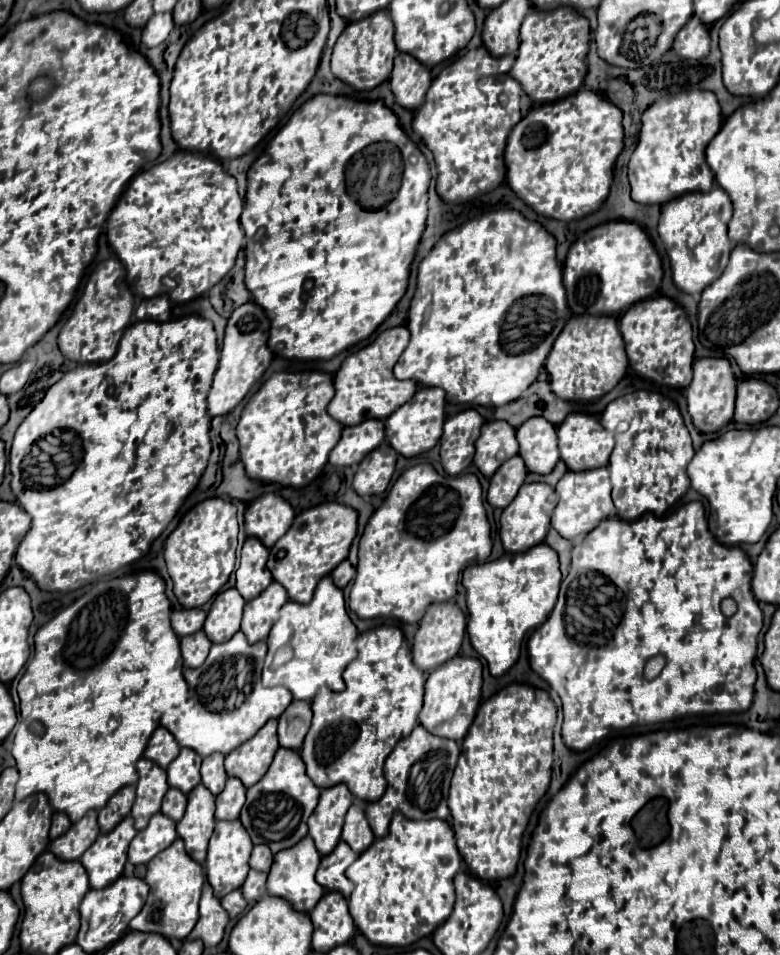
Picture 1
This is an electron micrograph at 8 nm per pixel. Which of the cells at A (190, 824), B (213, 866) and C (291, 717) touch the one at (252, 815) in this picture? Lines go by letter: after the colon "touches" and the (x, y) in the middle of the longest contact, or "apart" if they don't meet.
A: apart
B: touches (246, 831)
C: touches (289, 748)

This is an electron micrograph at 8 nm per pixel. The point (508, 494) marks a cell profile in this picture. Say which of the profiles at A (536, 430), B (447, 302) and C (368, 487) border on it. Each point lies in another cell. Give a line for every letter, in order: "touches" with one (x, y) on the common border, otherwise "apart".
A: touches (524, 461)
B: apart
C: apart

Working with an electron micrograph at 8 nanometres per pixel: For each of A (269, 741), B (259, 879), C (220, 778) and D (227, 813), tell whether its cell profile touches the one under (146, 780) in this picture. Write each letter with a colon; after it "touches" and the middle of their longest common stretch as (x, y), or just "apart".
A: apart
B: apart
C: apart
D: apart

